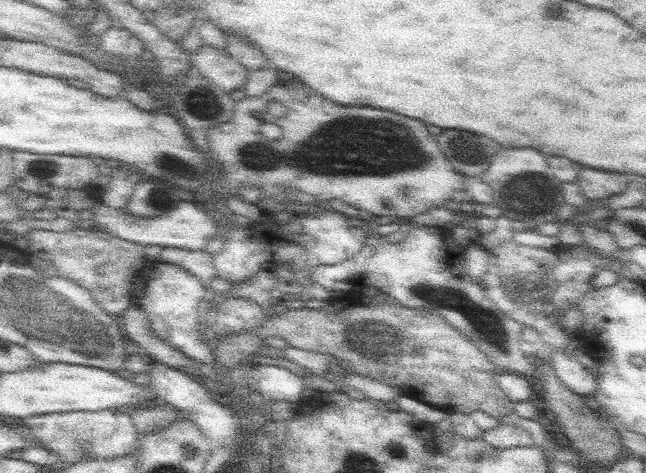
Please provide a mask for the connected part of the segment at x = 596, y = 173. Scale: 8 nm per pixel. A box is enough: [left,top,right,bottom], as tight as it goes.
[577,167,629,200]

